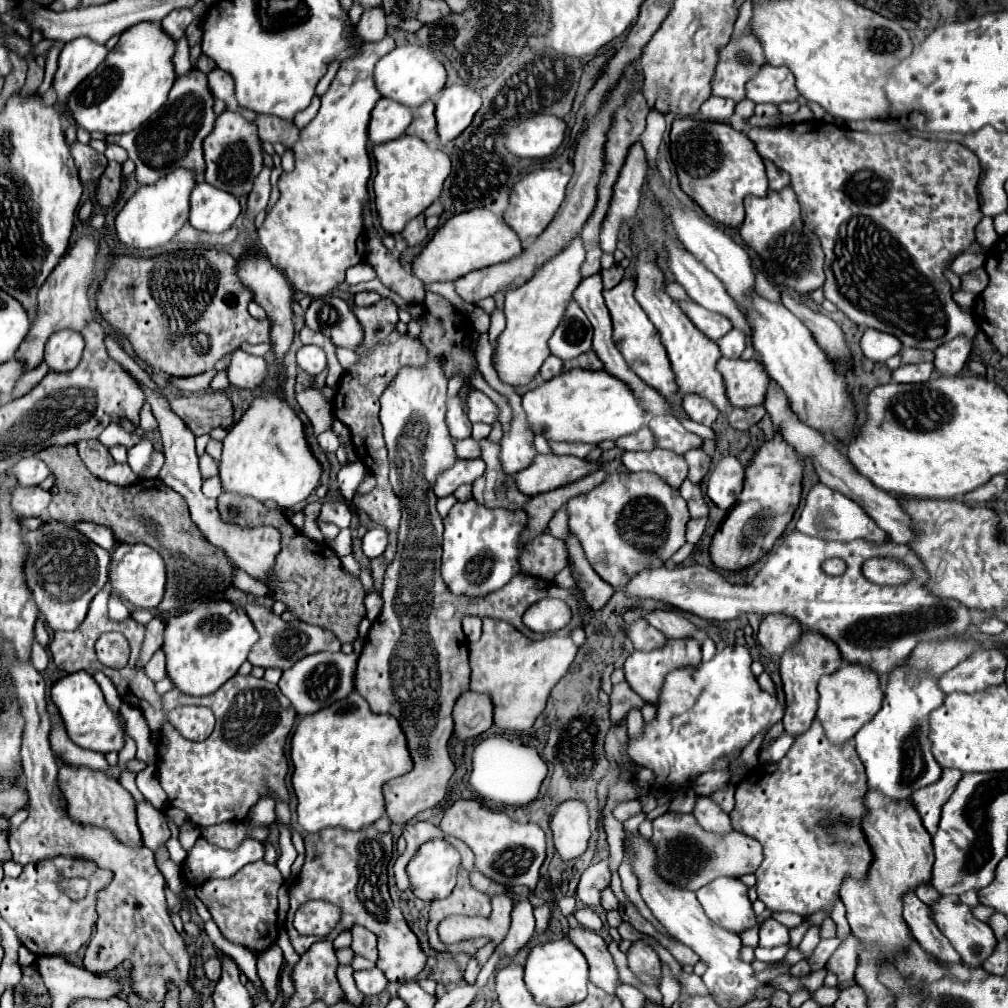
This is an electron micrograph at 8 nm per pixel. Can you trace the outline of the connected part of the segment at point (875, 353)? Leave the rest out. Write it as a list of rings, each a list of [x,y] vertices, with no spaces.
[[[866,329],[864,337],[860,341],[860,347],[870,361],[884,363],[886,359],[894,357],[902,349],[902,343],[896,337],[892,337],[890,333],[880,333],[876,329]]]

